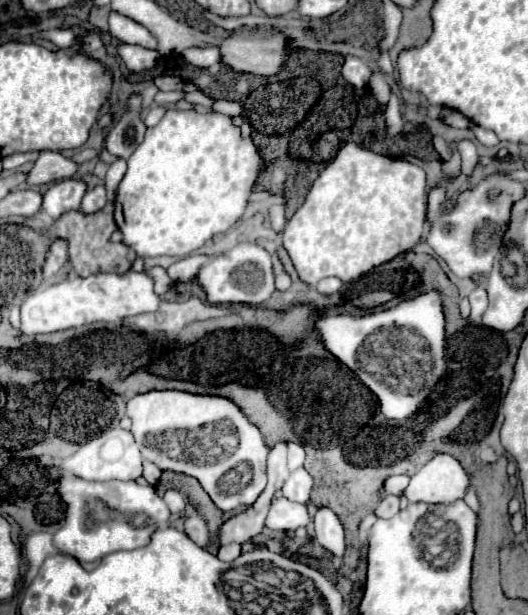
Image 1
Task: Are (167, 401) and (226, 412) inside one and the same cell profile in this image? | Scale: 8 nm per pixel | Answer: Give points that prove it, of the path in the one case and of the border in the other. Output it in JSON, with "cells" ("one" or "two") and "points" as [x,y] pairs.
{"cells":"one","points":[[196,418]]}

